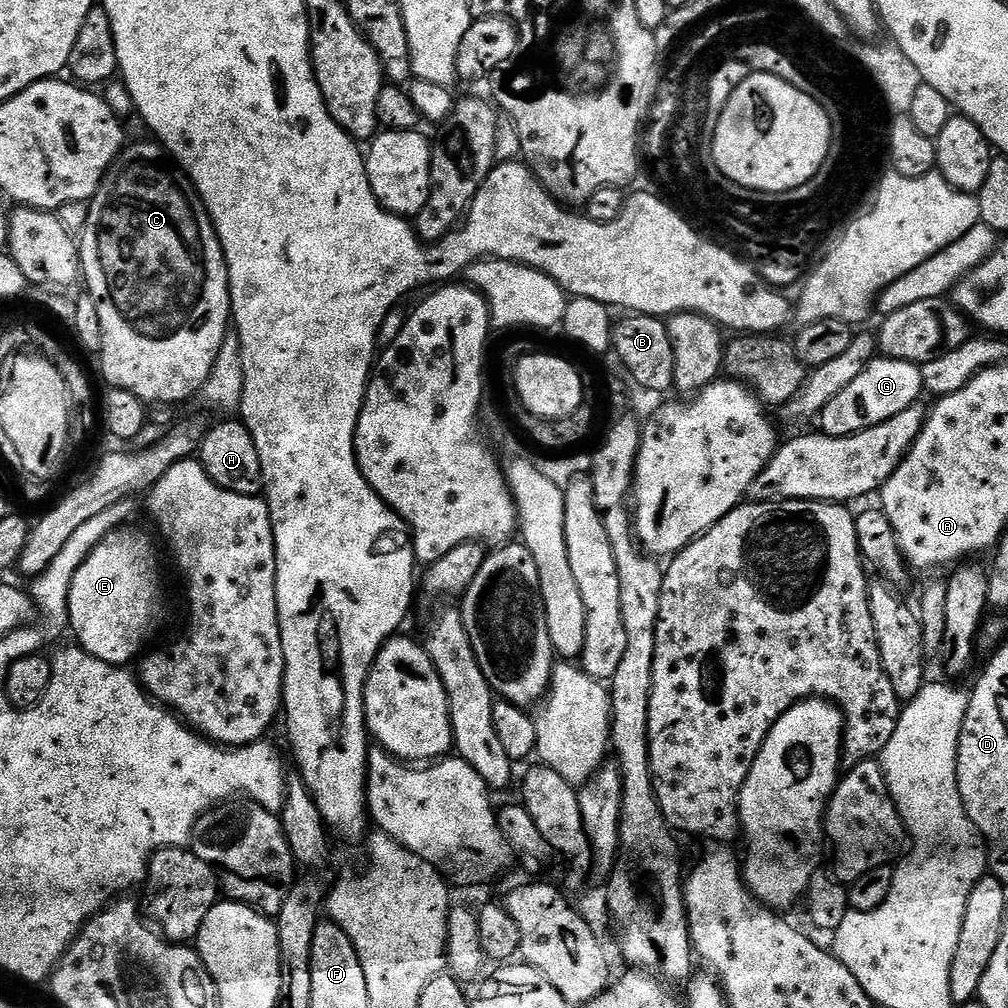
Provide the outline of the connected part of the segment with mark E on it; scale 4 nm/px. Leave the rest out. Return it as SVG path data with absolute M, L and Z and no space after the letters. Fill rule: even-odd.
M121 526L109 532L107 538L101 540L84 559L82 566L74 574L68 599L67 623L70 628L72 624L72 632L76 635L75 643L94 654L94 658L102 658L102 662L117 666L131 665L131 660L135 661L145 651L144 643L160 620L160 560L156 557L156 548L152 545L151 538L132 527Z

